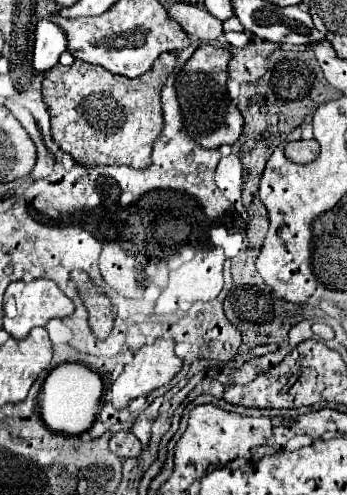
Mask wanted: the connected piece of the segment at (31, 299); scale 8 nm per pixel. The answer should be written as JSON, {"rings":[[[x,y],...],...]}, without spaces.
{"rings":[[[19,280],[19,282],[11,282],[5,290],[3,308],[5,308],[3,328],[13,338],[25,338],[31,328],[45,326],[51,318],[65,318],[75,310],[71,298],[67,298],[53,280],[31,280],[31,282]]]}

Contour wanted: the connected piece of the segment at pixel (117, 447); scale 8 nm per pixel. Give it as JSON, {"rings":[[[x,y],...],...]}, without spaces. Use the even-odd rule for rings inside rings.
{"rings":[[[125,430],[115,432],[111,436],[111,440],[109,440],[109,448],[111,448],[111,452],[115,452],[121,458],[137,458],[141,454],[141,450],[143,450],[141,442],[129,430],[127,432]]]}

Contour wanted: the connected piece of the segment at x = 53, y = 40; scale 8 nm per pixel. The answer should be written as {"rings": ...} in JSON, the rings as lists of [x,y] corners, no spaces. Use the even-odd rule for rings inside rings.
{"rings":[[[49,18],[39,20],[35,30],[35,56],[33,56],[33,68],[35,72],[49,72],[57,62],[59,56],[67,48],[67,38],[63,32],[59,32],[59,26],[55,26]]]}

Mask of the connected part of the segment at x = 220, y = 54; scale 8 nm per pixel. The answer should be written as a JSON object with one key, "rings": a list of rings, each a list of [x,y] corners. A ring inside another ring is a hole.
{"rings":[[[203,44],[195,50],[191,60],[177,74],[175,88],[179,94],[187,130],[203,148],[219,148],[223,144],[235,144],[243,132],[243,116],[227,94],[229,62],[231,62],[229,50]]]}

